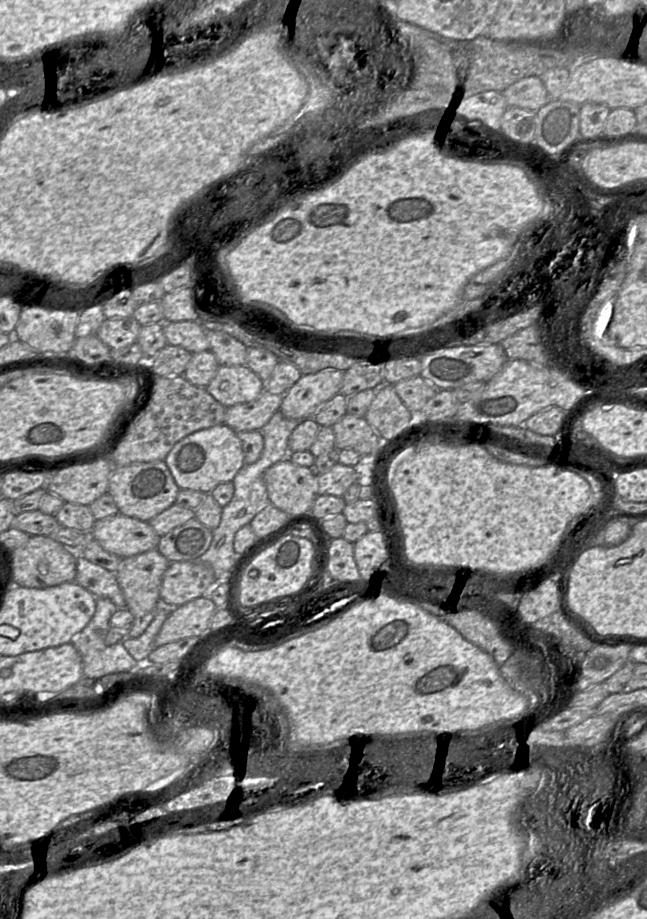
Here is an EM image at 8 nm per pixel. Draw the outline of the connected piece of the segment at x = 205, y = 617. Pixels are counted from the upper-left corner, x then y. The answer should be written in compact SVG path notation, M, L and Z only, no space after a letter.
M208 595L179 606L164 621L154 639L154 649L181 639L201 636L207 632L216 610Z

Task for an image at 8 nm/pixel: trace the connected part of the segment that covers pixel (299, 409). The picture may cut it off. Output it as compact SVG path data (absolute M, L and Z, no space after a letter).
M326 368L302 377L284 394L279 411L288 419L305 420L340 393L345 371Z

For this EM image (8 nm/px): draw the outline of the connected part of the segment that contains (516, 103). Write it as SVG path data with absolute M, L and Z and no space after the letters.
M540 77L520 79L502 92L508 107L536 112L549 101L549 94Z

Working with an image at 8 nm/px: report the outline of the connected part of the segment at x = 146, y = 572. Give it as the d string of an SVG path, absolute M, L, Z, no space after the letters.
M157 549L128 558L121 558L115 576L122 590L126 608L134 616L128 638L137 638L142 635L153 620L156 608L158 608L162 577L169 564L170 562Z

